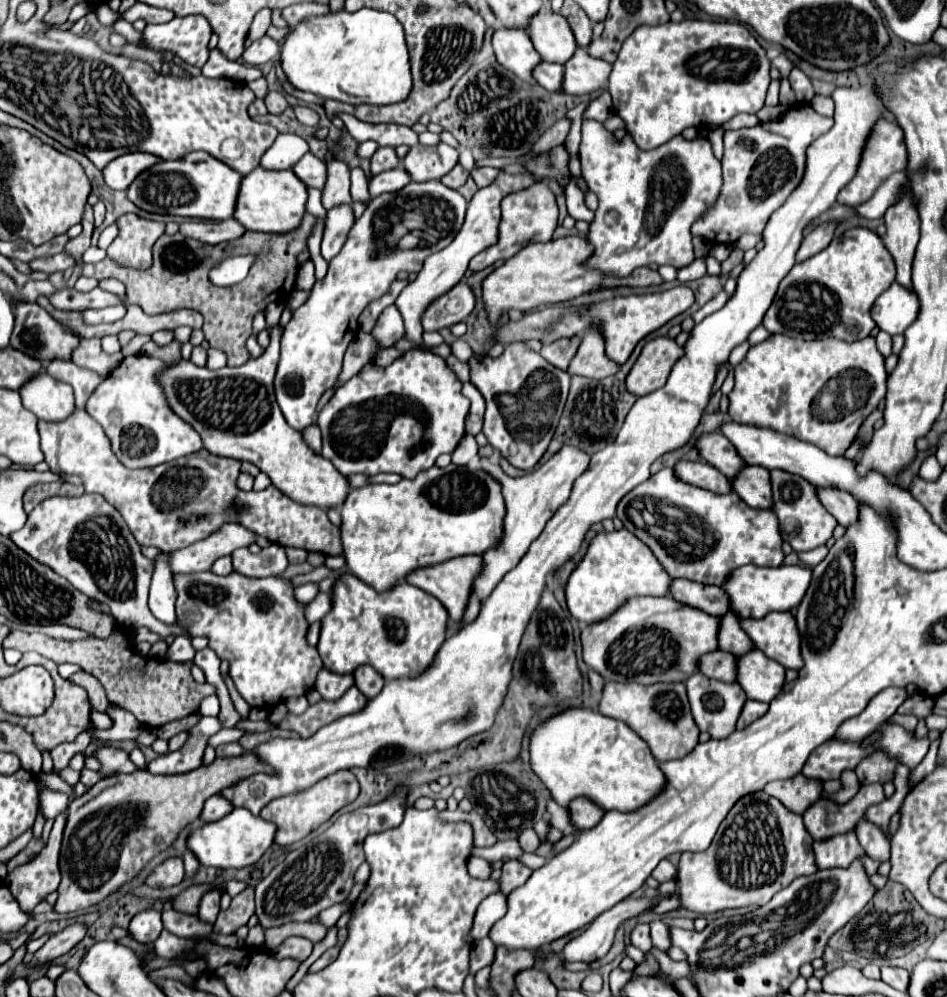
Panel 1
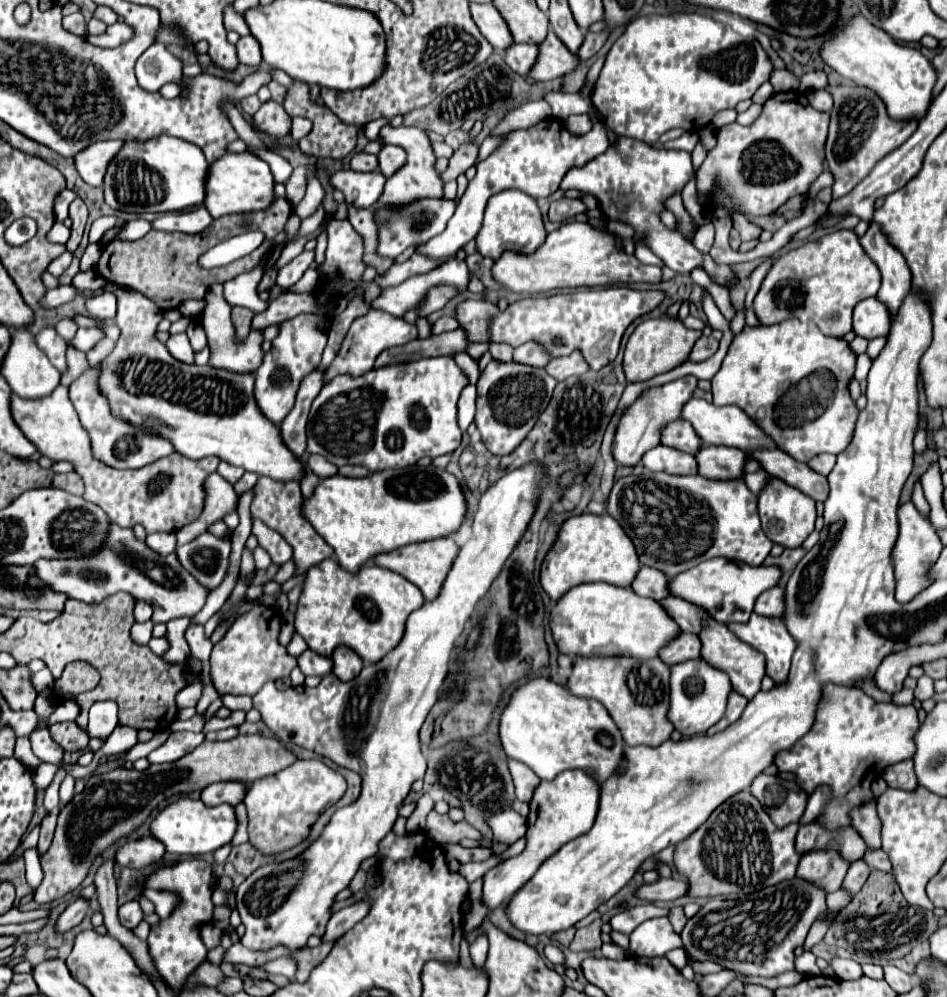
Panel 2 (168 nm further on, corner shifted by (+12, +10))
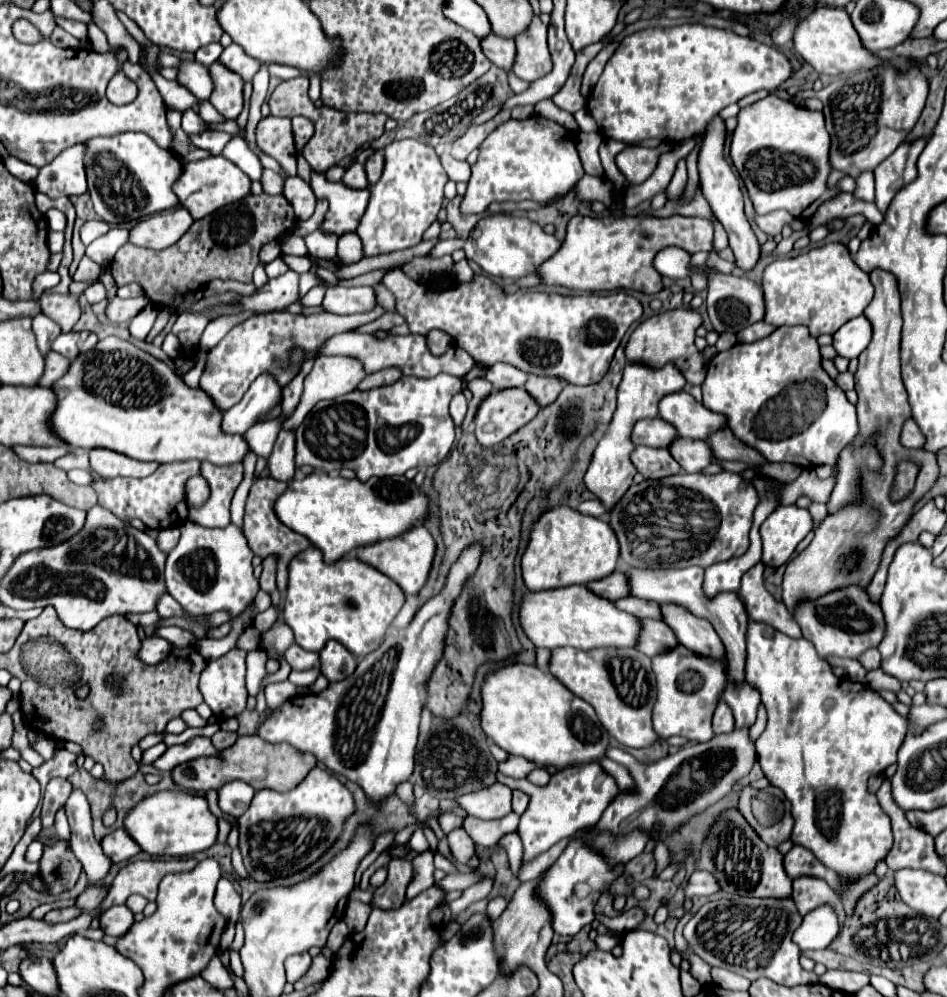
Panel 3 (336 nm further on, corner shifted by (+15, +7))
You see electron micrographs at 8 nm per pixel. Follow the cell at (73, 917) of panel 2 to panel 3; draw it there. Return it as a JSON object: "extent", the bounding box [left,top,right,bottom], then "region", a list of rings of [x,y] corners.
{"extent":[76,885,108,911],"region":[[[92,885],[76,899],[76,905],[84,911],[94,911],[100,905],[100,901],[106,897],[106,893],[108,889],[104,885]]]}

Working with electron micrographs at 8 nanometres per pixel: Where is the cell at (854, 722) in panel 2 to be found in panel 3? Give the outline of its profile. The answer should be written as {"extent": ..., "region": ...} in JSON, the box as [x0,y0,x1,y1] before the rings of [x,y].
{"extent":[746,621,906,883],"region":[[[750,621],[748,625],[748,635],[746,635],[746,643],[748,643],[748,657],[746,657],[746,681],[752,683],[754,689],[760,691],[760,697],[762,697],[762,703],[766,707],[766,713],[768,713],[768,723],[766,723],[766,729],[764,733],[758,737],[756,741],[756,757],[758,757],[758,763],[762,767],[762,773],[764,777],[770,781],[770,785],[778,787],[784,791],[786,799],[790,801],[792,805],[792,817],[794,817],[794,831],[792,831],[792,843],[794,845],[802,845],[806,849],[810,849],[814,853],[814,857],[828,869],[836,871],[838,877],[846,883],[852,883],[852,881],[858,881],[862,879],[864,875],[872,873],[876,869],[876,863],[878,861],[884,861],[890,847],[892,847],[892,827],[890,827],[890,819],[888,815],[882,811],[876,795],[868,795],[868,777],[870,775],[878,775],[882,773],[888,765],[896,763],[896,753],[906,737],[906,717],[898,715],[890,703],[886,703],[876,691],[872,691],[870,687],[866,687],[864,683],[856,683],[852,679],[838,679],[830,665],[818,657],[816,649],[812,647],[812,643],[808,639],[792,639],[780,631],[776,631],[774,627],[770,627],[768,623],[760,623],[760,621]]]}

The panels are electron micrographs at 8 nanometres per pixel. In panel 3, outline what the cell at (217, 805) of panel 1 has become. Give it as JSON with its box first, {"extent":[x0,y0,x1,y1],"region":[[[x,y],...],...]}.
{"extent":[218,781,254,817],"region":[[[232,781],[228,785],[224,785],[220,791],[218,791],[218,805],[220,809],[226,813],[226,815],[232,815],[232,817],[240,817],[246,813],[246,809],[250,807],[250,801],[254,797],[254,789],[244,783],[244,781]]]}

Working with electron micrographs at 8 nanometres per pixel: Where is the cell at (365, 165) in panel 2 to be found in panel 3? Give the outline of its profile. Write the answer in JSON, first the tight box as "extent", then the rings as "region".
{"extent":[342,163,368,189],"region":[[[354,163],[354,165],[344,173],[342,183],[348,185],[348,187],[354,187],[354,189],[366,189],[366,187],[368,187],[368,181],[366,181],[366,175],[364,175],[364,165]]]}

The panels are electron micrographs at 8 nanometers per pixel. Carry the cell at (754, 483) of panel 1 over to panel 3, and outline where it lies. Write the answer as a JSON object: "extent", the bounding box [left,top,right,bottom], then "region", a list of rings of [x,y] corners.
{"extent":[668,437,712,473],"region":[[[676,437],[670,443],[668,451],[686,473],[700,473],[706,465],[710,465],[710,459],[712,459],[712,451],[710,451],[708,443],[704,443],[700,439]]]}

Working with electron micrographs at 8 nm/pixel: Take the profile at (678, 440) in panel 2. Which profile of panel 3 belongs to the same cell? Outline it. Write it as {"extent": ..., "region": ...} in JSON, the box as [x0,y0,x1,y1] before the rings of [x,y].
{"extent":[632,417,676,447],"region":[[[660,417],[654,419],[640,419],[632,429],[632,443],[634,445],[648,445],[648,447],[668,447],[676,439],[676,429],[668,427],[668,423]]]}

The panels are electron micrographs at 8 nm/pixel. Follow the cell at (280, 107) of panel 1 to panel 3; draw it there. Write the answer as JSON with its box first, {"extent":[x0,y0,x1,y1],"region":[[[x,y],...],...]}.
{"extent":[256,117,296,177],"region":[[[264,117],[256,129],[256,145],[276,159],[288,177],[296,175],[296,147],[288,117]]]}

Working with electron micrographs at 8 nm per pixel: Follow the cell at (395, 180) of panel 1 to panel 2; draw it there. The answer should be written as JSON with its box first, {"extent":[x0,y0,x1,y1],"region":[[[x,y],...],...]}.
{"extent":[331,170,387,208],"region":[[[341,170],[331,178],[331,184],[345,194],[345,202],[355,204],[359,208],[373,206],[383,194],[385,182],[387,178],[379,170],[375,172],[355,172],[355,170],[343,172]]]}

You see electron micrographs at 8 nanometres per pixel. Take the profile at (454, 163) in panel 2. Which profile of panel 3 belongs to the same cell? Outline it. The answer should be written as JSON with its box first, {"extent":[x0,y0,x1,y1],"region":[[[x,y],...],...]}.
{"extent":[452,111,510,161],"region":[[[500,111],[494,119],[482,123],[482,125],[472,125],[460,139],[454,141],[454,145],[452,145],[452,157],[464,161],[490,135],[490,131],[494,131],[500,123],[504,123],[508,119],[510,119],[510,111]]]}

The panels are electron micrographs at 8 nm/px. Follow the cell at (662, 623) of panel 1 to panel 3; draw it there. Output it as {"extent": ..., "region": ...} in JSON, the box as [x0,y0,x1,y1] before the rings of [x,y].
{"extent":[518,587,640,649],"region":[[[558,587],[552,591],[526,591],[518,609],[518,621],[526,637],[536,647],[556,649],[600,649],[600,647],[634,647],[640,633],[640,621],[614,607],[612,601],[594,595],[586,587]]]}

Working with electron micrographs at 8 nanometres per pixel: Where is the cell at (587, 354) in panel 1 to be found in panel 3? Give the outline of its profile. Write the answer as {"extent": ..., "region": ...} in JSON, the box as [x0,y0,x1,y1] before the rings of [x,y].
{"extent":[524,375,562,407],"region":[[[528,375],[528,381],[524,385],[528,395],[540,403],[540,407],[548,407],[548,403],[554,403],[562,391],[562,381],[556,377],[538,377],[538,375]]]}

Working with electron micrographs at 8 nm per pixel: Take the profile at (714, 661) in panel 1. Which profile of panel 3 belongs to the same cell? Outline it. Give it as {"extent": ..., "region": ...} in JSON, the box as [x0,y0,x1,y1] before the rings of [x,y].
{"extent":[636,619,678,657],"region":[[[640,619],[640,643],[636,643],[636,649],[640,653],[654,657],[658,653],[670,651],[676,645],[678,645],[678,639],[664,621]]]}

